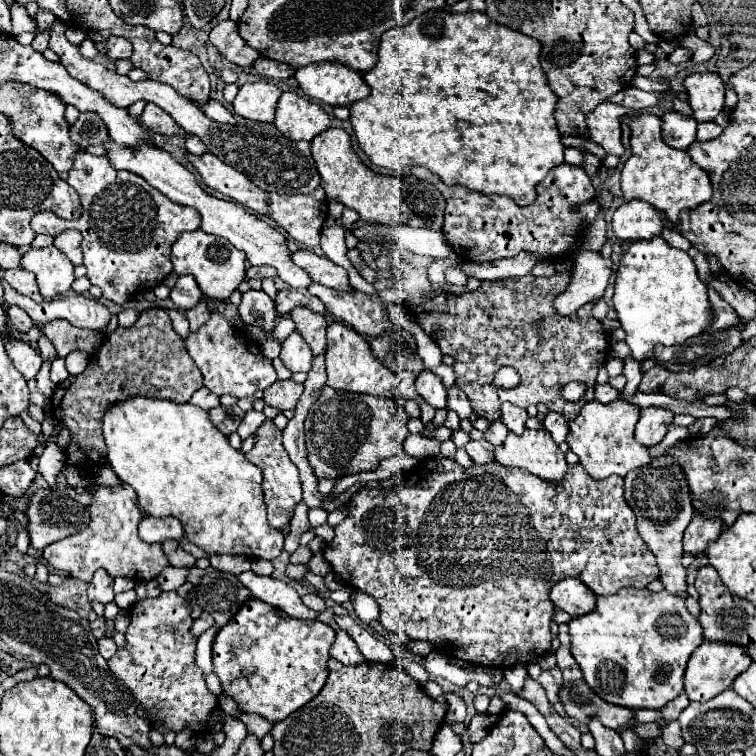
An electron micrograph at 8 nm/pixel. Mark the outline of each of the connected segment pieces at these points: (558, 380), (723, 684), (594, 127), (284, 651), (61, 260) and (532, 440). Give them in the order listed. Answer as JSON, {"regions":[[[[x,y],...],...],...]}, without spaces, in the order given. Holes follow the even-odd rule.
{"regions":[[[[398,258],[392,262],[394,286],[404,290],[410,296],[404,302],[406,310],[410,312],[410,318],[414,322],[418,322],[422,326],[422,330],[436,340],[442,354],[450,354],[456,358],[456,364],[454,364],[456,376],[458,376],[456,386],[460,386],[460,390],[464,390],[464,394],[470,398],[472,410],[490,422],[500,418],[500,404],[506,400],[514,402],[520,408],[528,408],[528,404],[544,402],[550,410],[560,412],[568,420],[574,420],[580,412],[580,406],[594,398],[594,384],[596,384],[598,370],[604,364],[604,358],[608,358],[608,354],[610,354],[610,334],[604,330],[600,320],[592,318],[588,308],[580,310],[582,312],[580,316],[568,316],[568,318],[564,318],[564,316],[556,314],[556,310],[552,310],[552,298],[556,298],[556,294],[564,292],[564,286],[568,286],[568,278],[572,278],[570,270],[564,270],[560,274],[556,272],[554,284],[552,284],[552,278],[536,278],[536,276],[528,274],[524,278],[482,282],[478,290],[468,292],[466,296],[454,296],[448,292],[436,292],[428,280],[426,268],[414,268],[404,258]],[[502,364],[514,364],[514,368],[520,372],[522,380],[514,390],[498,390],[492,386],[492,378]],[[568,382],[584,382],[586,398],[580,398],[576,402],[568,402],[566,398],[562,398],[562,386]]],[[[704,640],[702,646],[696,652],[692,652],[688,660],[686,676],[684,676],[684,690],[690,700],[706,702],[714,698],[716,694],[724,692],[734,682],[734,678],[742,674],[750,664],[752,664],[752,658],[748,658],[748,650],[744,650],[744,646],[724,646],[724,642]]],[[[604,102],[600,104],[592,114],[588,114],[586,122],[588,122],[588,132],[592,142],[600,144],[606,154],[614,154],[614,156],[622,156],[624,154],[624,146],[622,146],[622,116],[626,116],[630,110],[620,106],[620,104],[612,104],[612,102]]],[[[250,598],[244,606],[232,616],[224,628],[218,630],[214,644],[212,644],[212,658],[214,658],[214,674],[222,684],[222,692],[230,696],[242,712],[258,714],[268,722],[276,724],[290,716],[294,710],[302,708],[310,702],[326,684],[328,678],[328,650],[334,642],[336,632],[320,622],[320,620],[298,620],[290,618],[280,608],[274,608],[258,598]]],[[[56,246],[28,250],[22,256],[22,268],[36,276],[44,300],[68,292],[74,282],[74,266]]],[[[524,430],[522,436],[508,434],[504,444],[494,450],[496,462],[524,468],[550,482],[560,482],[568,470],[564,452],[552,440],[548,430]]]]}

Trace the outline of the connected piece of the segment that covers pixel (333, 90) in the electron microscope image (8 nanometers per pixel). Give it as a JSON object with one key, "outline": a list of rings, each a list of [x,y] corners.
{"outline":[[[336,62],[304,66],[296,70],[294,78],[306,96],[330,106],[350,108],[354,102],[364,100],[370,94],[362,74]]]}

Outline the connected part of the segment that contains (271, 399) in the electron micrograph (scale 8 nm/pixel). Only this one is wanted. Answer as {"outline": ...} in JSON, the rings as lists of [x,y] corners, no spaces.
{"outline":[[[278,380],[264,390],[264,402],[280,412],[294,410],[302,394],[304,394],[304,384],[296,384],[292,380]]]}

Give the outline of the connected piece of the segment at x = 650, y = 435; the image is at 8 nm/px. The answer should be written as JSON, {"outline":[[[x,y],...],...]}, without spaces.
{"outline":[[[656,406],[642,408],[640,420],[638,420],[636,430],[634,430],[636,442],[640,442],[642,446],[658,444],[666,436],[668,426],[672,422],[672,416],[674,414],[670,410],[664,410],[664,408],[656,408]]]}

